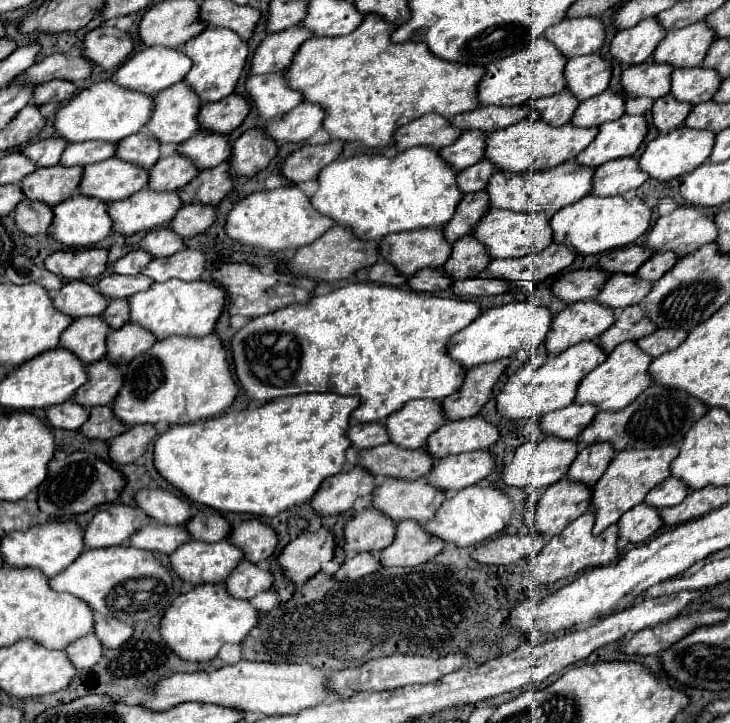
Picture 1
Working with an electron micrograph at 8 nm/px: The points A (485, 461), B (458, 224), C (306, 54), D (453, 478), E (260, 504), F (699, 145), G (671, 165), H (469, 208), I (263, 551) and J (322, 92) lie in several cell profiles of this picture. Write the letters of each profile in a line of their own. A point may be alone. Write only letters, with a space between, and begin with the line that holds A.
A D
B H
C J
E
F G
I

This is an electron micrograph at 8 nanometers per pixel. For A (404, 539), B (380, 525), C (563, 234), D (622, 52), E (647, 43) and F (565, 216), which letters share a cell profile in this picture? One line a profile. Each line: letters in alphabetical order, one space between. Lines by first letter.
A
B
C F
D E

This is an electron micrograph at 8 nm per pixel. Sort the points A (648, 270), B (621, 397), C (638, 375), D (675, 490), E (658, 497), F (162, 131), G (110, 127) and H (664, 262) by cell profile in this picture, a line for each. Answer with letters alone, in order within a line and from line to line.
A H
B C
D E
F
G

